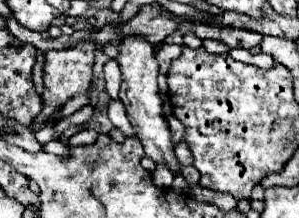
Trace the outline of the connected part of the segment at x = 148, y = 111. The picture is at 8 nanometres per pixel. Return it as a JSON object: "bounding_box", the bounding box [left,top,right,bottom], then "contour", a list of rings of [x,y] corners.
{"bounding_box":[117,38,181,176],"contour":[[[125,38],[121,42],[121,54],[117,56],[117,62],[119,62],[121,74],[123,74],[119,98],[123,100],[123,104],[127,108],[127,118],[131,122],[131,126],[135,128],[135,134],[145,148],[145,154],[155,164],[165,164],[173,172],[173,176],[179,176],[181,166],[175,156],[173,134],[171,134],[169,124],[163,116],[163,100],[161,100],[161,94],[157,88],[159,64],[155,58],[155,48],[149,42],[145,42],[143,38]]]}

